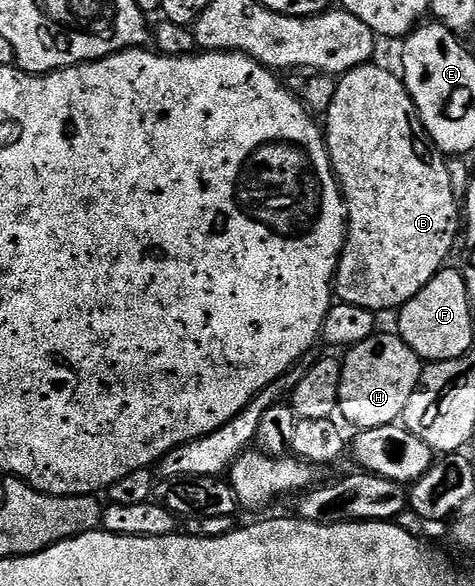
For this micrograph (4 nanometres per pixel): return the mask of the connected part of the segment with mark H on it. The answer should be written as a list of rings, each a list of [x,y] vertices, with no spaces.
[[[377,334],[366,338],[366,342],[347,349],[340,369],[339,415],[344,415],[345,425],[353,424],[353,429],[377,428],[397,423],[410,402],[410,394],[420,381],[422,361],[406,346],[399,335]]]

